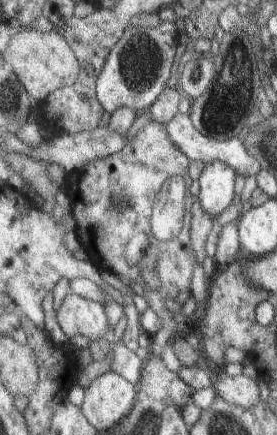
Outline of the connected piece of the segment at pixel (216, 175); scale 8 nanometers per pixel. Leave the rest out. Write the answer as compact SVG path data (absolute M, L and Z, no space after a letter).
M215 160L206 165L199 179L200 201L211 217L219 215L235 201L239 174L236 167L223 160Z

